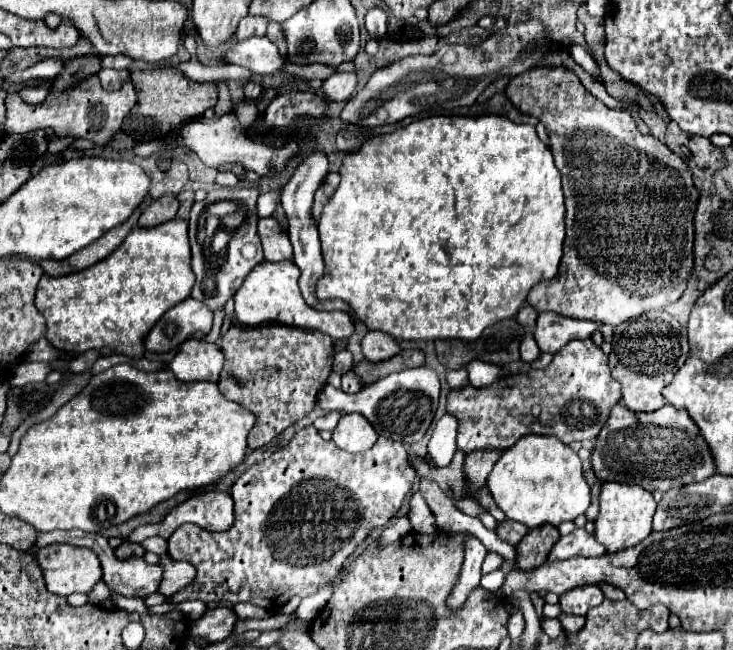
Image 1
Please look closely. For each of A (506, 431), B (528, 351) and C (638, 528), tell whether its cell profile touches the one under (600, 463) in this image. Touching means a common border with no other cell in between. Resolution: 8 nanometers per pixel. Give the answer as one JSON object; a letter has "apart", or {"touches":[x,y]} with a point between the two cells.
{"A":{"touches":[607,418]},"B":"apart","C":{"touches":[629,483]}}

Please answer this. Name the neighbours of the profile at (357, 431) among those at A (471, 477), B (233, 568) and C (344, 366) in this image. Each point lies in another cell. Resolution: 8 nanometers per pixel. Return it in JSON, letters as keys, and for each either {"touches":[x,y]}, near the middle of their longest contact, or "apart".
{"A":"apart","B":{"touches":[353,452]},"C":"apart"}

